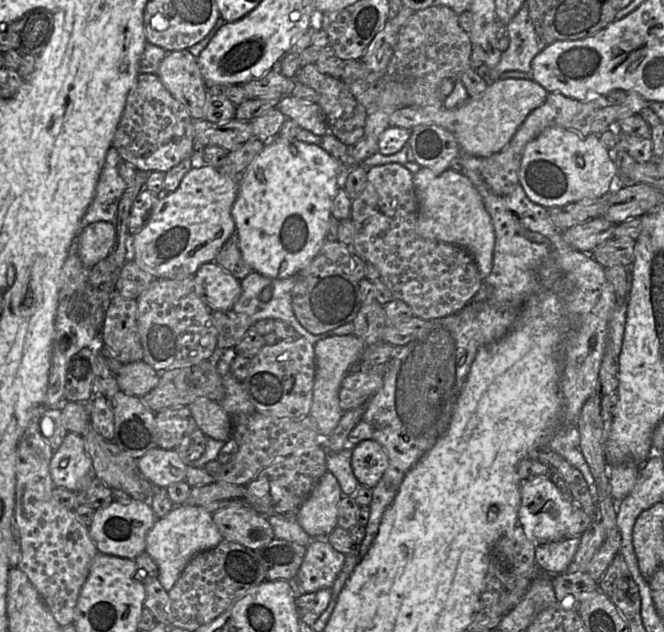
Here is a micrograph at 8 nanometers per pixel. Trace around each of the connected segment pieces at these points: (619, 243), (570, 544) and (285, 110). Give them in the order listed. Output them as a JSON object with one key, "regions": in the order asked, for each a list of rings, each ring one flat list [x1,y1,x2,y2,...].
{"regions":[[[612,238,597,246,590,254,604,269,613,266,629,267,634,263,635,240]],[[580,537,542,543,536,547,536,565,542,573,564,573,578,549]],[[289,95,282,98,275,109,283,113,287,119,295,121,301,129,306,129,315,135,331,133,324,112,317,103]]]}

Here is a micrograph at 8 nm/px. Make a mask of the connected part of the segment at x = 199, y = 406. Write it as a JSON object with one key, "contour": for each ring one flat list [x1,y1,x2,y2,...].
{"contour":[[199,397,187,407,206,437,222,442,227,442,231,438,230,415,218,402]]}

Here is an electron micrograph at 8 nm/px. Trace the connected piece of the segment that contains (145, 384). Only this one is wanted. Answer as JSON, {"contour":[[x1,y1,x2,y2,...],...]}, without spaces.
{"contour":[[144,361,123,364,115,374,120,391,142,397,159,383,159,372]]}

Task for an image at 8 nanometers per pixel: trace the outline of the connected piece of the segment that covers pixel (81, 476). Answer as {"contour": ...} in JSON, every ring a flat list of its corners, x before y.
{"contour":[[68,432,61,446,52,455,50,474,55,486,73,492,86,487,96,476,81,435]]}

